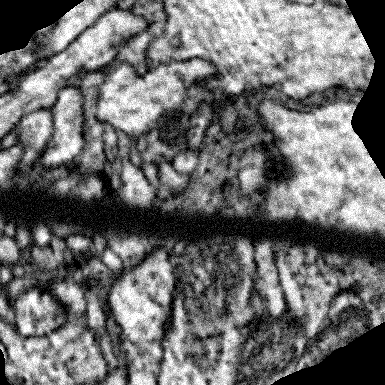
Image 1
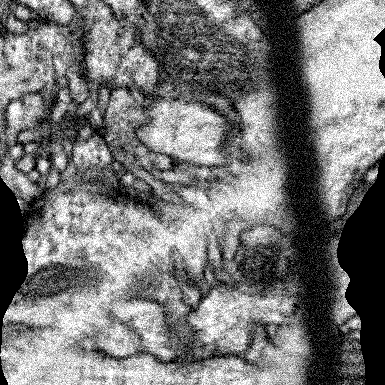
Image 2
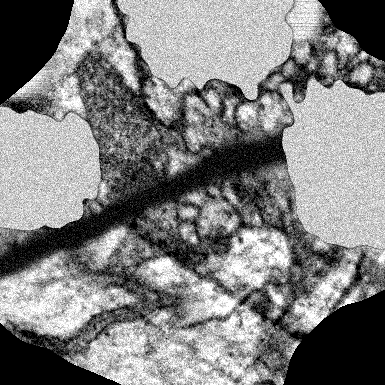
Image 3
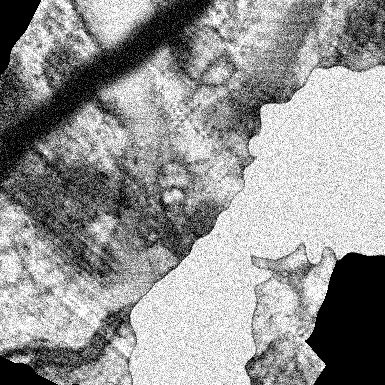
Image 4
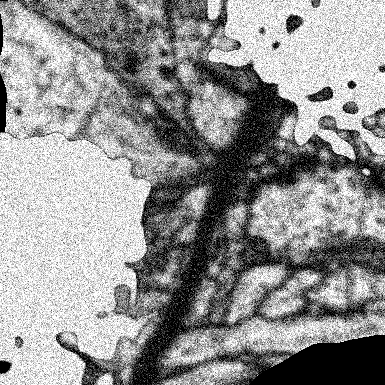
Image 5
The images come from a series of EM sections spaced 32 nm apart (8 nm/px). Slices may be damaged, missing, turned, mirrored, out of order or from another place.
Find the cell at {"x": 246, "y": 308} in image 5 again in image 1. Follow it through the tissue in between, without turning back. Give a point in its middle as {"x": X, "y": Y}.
{"x": 67, "y": 139}

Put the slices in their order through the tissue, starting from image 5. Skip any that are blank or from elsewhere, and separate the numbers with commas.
5, 2, 1, 4, 3

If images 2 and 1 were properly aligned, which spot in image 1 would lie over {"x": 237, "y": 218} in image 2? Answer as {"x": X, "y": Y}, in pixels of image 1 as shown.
{"x": 180, "y": 187}

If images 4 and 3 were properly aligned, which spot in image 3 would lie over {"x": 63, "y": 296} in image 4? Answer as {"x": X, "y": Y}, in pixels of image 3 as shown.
{"x": 63, "y": 289}

